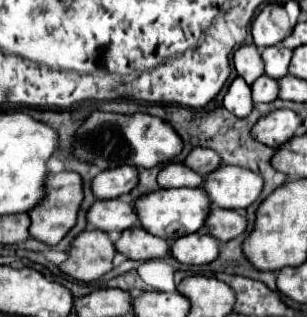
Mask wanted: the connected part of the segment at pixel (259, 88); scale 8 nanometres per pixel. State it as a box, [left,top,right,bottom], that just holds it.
[253,75,279,103]

